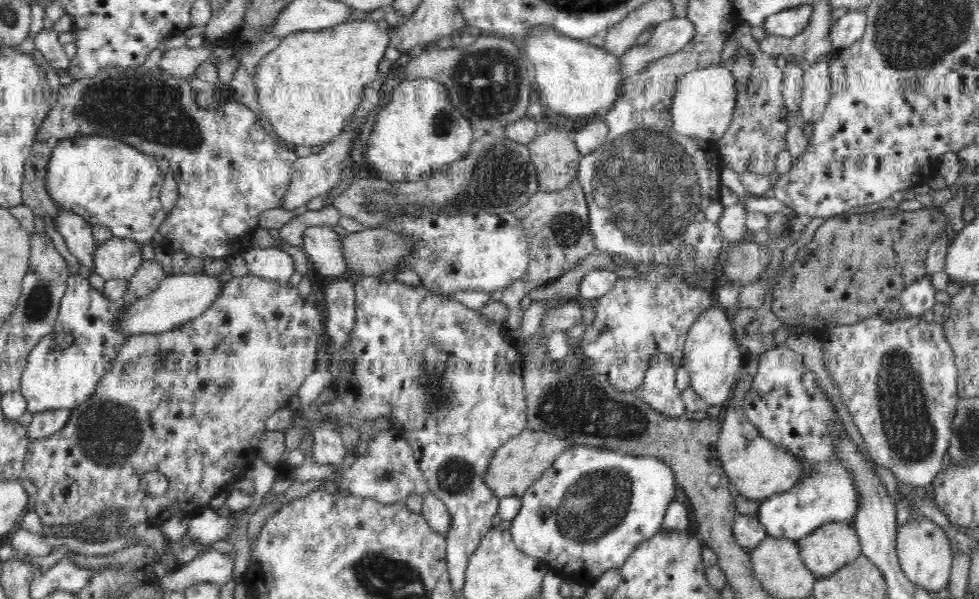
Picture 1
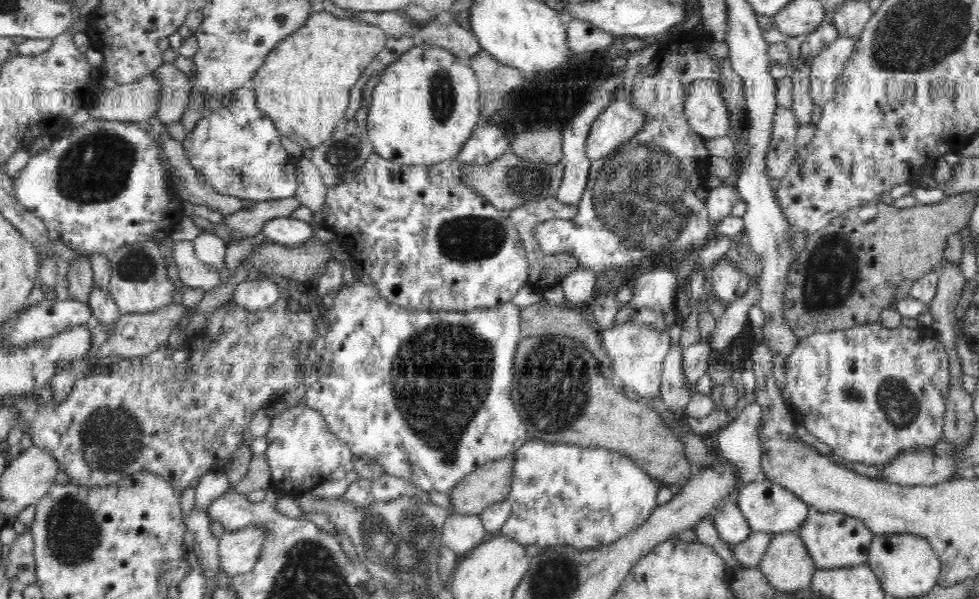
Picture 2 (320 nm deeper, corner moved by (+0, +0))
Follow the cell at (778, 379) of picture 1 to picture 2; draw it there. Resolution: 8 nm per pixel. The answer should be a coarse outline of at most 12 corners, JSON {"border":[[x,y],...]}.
{"border":[[768,478],[733,499],[752,531],[798,531],[812,513]]}

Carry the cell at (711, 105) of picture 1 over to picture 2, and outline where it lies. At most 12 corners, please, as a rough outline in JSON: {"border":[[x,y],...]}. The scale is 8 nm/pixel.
{"border":[[696,80],[684,102],[706,139],[731,134],[718,82]]}

